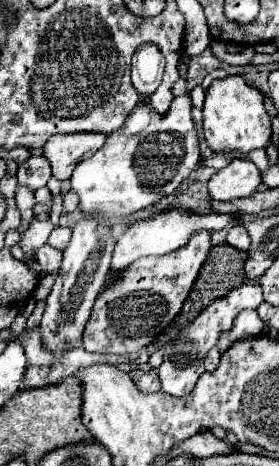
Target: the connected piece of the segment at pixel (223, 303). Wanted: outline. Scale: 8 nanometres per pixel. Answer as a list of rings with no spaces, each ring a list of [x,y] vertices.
[[[243,283],[237,289],[229,291],[225,297],[221,297],[221,299],[213,301],[209,307],[205,307],[187,327],[183,327],[179,331],[179,335],[175,339],[171,339],[165,345],[165,357],[163,357],[163,363],[159,367],[161,389],[169,395],[175,395],[175,397],[183,397],[183,395],[191,393],[199,375],[205,373],[203,359],[205,359],[207,351],[217,345],[219,335],[225,331],[231,331],[235,317],[243,309],[257,309],[261,303],[263,303],[261,285],[259,283]]]

